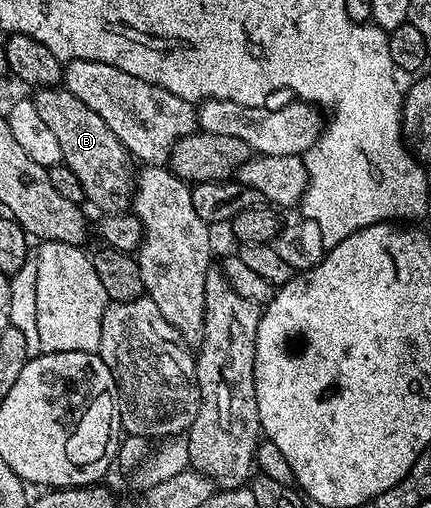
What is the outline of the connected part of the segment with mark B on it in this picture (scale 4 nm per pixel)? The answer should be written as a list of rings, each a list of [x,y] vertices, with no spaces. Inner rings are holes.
[[[64,87],[39,89],[32,94],[32,101],[48,129],[56,136],[61,148],[62,162],[75,171],[79,183],[83,183],[85,201],[101,209],[102,214],[123,213],[130,208],[135,192],[135,168],[129,152],[119,143],[115,131]]]

